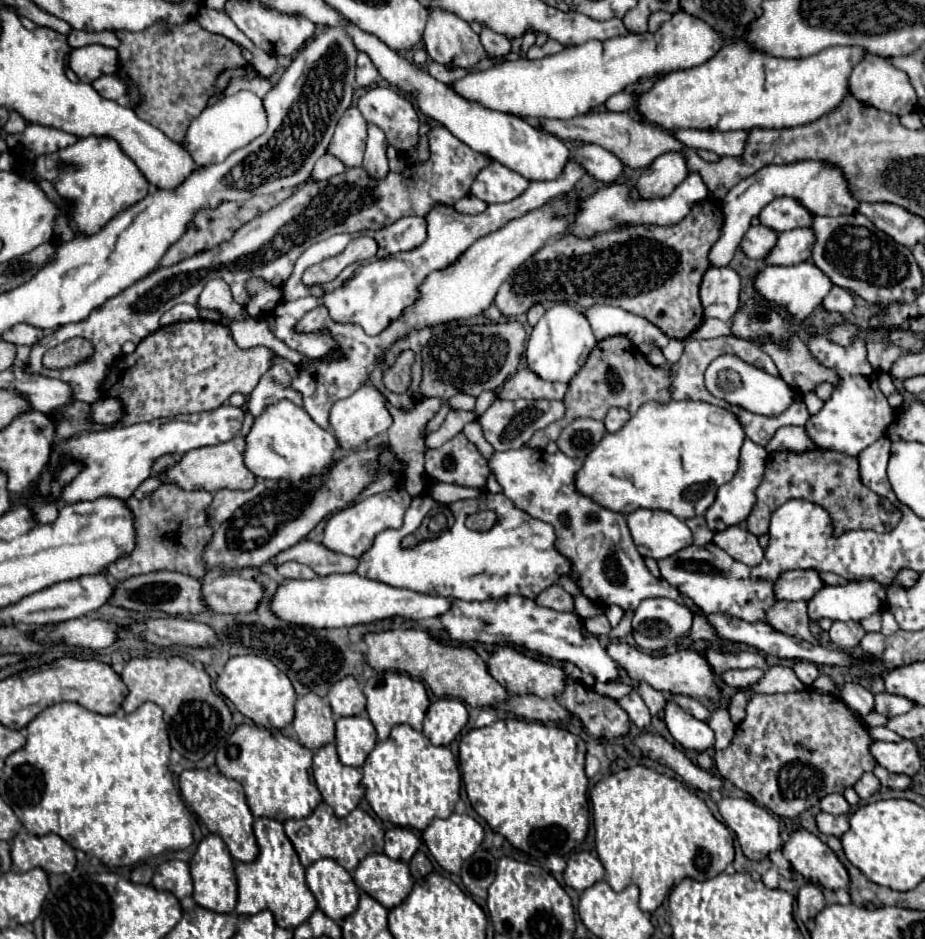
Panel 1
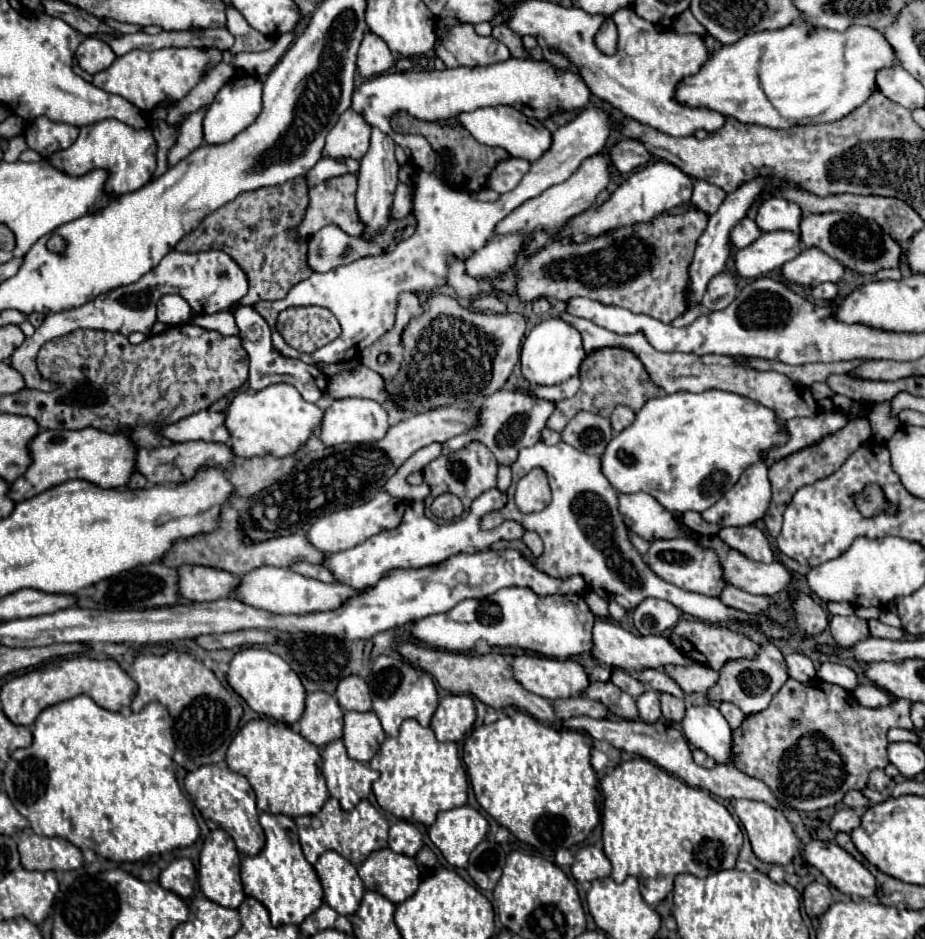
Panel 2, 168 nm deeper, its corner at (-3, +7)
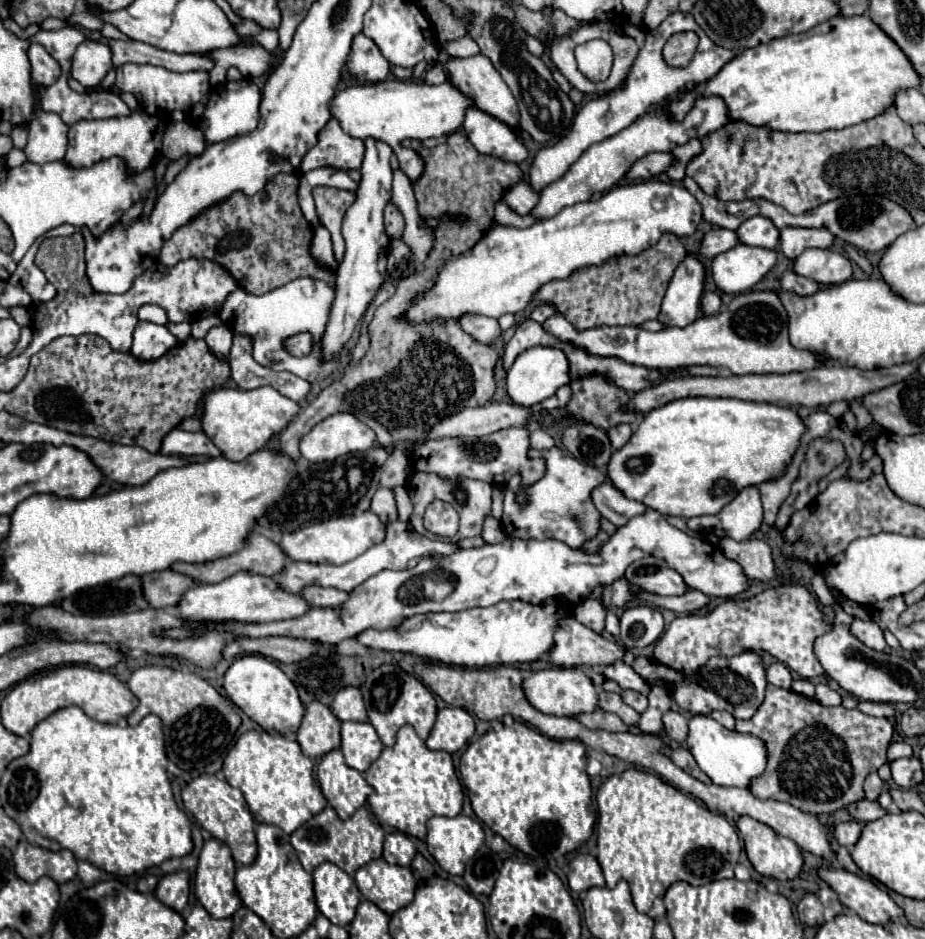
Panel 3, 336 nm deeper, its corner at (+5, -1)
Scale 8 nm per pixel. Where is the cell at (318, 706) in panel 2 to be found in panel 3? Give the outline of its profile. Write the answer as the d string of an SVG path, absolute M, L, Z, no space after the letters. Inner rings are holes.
M314 701L306 707L304 721L298 729L298 743L302 753L310 759L318 759L332 749L340 747L340 719L330 707Z

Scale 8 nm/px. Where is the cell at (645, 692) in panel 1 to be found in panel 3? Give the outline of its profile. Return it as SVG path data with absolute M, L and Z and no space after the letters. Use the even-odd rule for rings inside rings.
M668 711L664 715L664 729L674 741L684 743L688 737L688 717L684 717L678 711Z

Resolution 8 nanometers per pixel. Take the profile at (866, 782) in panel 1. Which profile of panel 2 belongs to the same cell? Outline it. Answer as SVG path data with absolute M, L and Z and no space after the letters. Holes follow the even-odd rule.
M874 769L872 773L870 773L870 779L868 779L868 787L870 789L876 789L876 791L884 791L886 787L888 787L888 777L886 777L886 773L882 771L882 769Z

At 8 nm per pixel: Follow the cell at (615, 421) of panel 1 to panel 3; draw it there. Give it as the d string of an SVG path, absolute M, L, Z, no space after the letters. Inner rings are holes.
M622 423L622 425L612 427L612 429L608 431L608 435L610 435L612 447L618 451L618 449L622 449L622 447L628 443L628 439L632 437L632 427L626 425L626 423Z

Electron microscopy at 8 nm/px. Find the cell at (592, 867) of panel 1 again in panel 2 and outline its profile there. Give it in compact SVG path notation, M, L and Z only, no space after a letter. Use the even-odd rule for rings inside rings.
M582 847L574 855L574 865L572 865L572 877L578 883L584 881L594 881L610 875L610 861L606 859L604 851L598 847Z

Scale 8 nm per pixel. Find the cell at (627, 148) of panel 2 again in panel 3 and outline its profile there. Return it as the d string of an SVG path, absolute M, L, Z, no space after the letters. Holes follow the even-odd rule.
M650 153L642 157L634 167L628 171L630 179L652 179L660 173L664 173L670 165L676 163L676 157L672 153Z

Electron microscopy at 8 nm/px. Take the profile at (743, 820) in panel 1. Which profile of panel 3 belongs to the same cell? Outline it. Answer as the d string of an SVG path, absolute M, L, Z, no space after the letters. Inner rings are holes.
M742 817L738 819L738 829L740 829L740 835L744 839L744 847L746 847L746 855L750 859L750 863L754 865L754 869L764 875L764 877L774 877L778 881L788 881L788 879L796 879L802 871L802 865L804 865L804 857L802 857L802 851L800 847L788 839L788 837L782 837L778 835L774 829L766 827L764 823L758 823L756 819L750 819L750 817Z

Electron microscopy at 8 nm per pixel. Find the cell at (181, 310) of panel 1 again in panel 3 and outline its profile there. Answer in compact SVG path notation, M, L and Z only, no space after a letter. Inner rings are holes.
M142 305L138 309L138 319L152 321L152 323L158 323L158 325L164 325L168 321L166 311L162 311L162 307L158 307L158 305Z

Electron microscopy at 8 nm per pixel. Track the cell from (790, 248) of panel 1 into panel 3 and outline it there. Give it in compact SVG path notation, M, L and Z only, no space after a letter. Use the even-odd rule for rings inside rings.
M736 245L712 259L710 271L722 293L742 293L754 287L776 265L776 253L762 247Z

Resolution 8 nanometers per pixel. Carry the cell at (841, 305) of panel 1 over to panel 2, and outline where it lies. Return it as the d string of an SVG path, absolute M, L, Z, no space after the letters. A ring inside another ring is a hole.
M822 283L818 287L812 289L812 295L818 299L818 301L836 301L838 297L838 285L836 283Z

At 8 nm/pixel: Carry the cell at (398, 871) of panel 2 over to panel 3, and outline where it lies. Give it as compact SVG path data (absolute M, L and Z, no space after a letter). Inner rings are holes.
M374 859L360 867L354 875L360 893L382 907L388 915L406 907L414 899L416 879L408 867L388 865L384 859Z

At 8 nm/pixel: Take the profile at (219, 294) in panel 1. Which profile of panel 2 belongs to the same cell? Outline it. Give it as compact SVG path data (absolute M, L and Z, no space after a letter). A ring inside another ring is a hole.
M236 305L234 307L234 319L236 319L238 329L240 329L242 345L248 351L248 357L250 357L250 379L248 379L248 385L250 385L252 391L262 391L262 389L266 389L268 385L274 385L274 383L290 383L310 403L316 403L324 395L324 391L326 391L326 375L314 365L308 365L308 363L304 363L300 359L284 357L272 345L270 325L266 323L266 319L262 319L262 315L258 315L258 311L254 311L254 307Z

